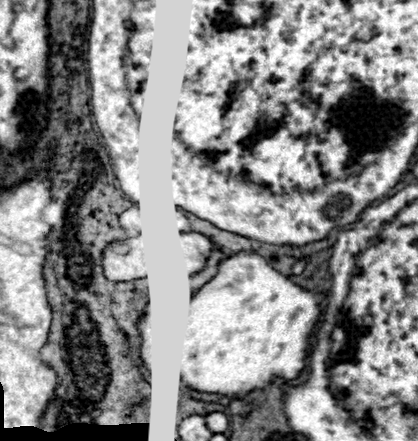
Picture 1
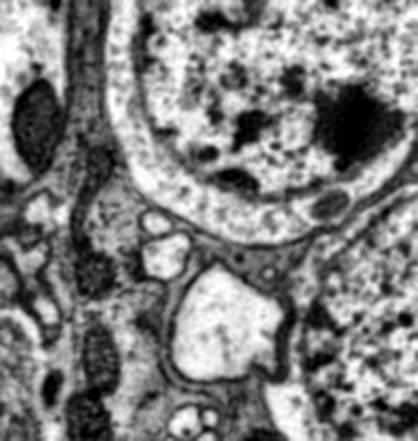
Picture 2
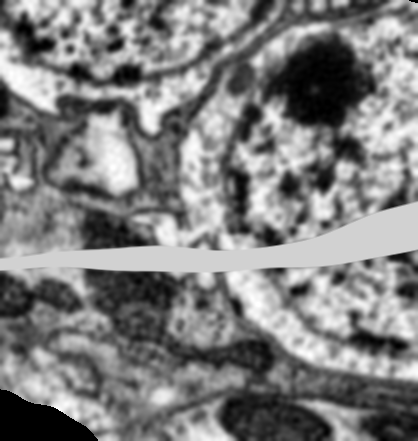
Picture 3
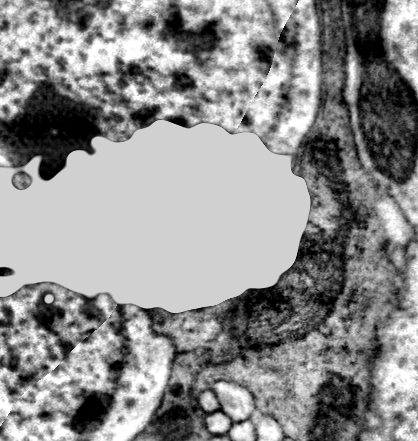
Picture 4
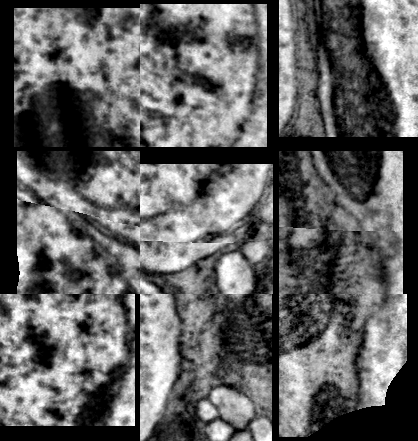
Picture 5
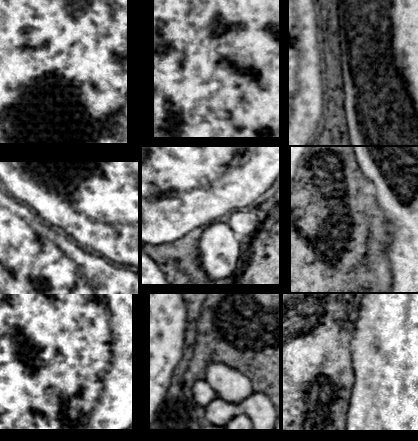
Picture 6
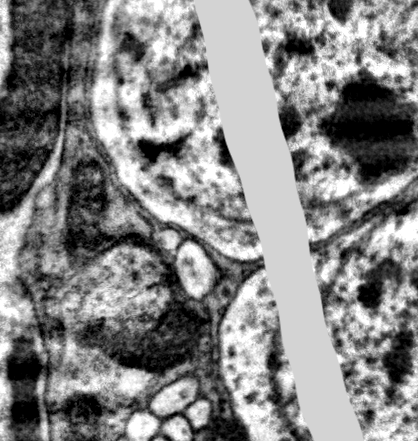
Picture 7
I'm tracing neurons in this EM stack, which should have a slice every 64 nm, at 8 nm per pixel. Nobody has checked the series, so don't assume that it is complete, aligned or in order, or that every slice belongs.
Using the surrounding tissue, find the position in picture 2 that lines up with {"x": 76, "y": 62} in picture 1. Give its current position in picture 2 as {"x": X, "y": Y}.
{"x": 88, "y": 62}

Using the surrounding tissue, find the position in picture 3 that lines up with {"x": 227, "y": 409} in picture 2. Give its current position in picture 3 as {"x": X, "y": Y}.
{"x": 15, "y": 133}

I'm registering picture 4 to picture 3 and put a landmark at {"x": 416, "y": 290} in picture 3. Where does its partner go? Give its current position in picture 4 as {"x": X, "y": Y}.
{"x": 205, "y": 32}

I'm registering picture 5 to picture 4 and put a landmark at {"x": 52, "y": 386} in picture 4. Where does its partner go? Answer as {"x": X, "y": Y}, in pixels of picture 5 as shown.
{"x": 55, "y": 383}

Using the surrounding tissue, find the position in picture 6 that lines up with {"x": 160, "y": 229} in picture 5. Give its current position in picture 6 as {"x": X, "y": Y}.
{"x": 184, "y": 204}

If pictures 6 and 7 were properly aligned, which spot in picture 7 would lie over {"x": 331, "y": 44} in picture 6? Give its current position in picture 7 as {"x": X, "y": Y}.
{"x": 78, "y": 53}

